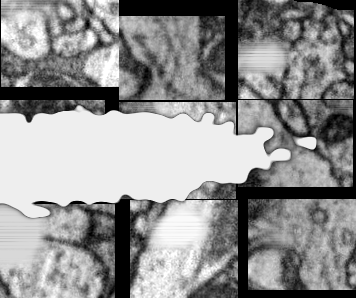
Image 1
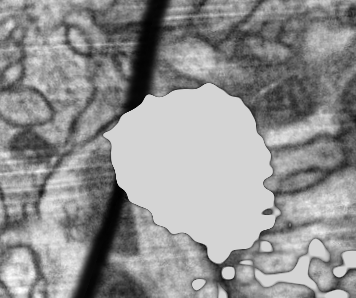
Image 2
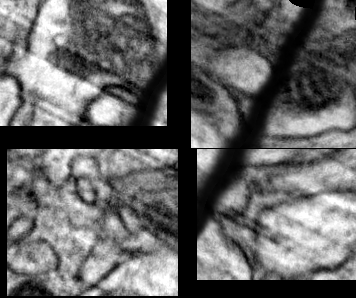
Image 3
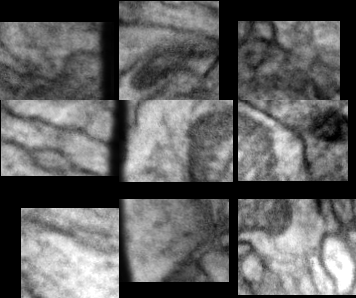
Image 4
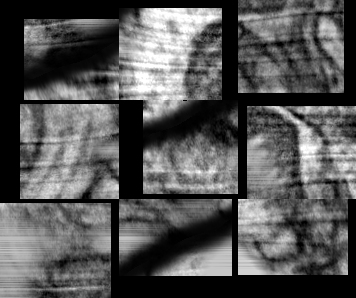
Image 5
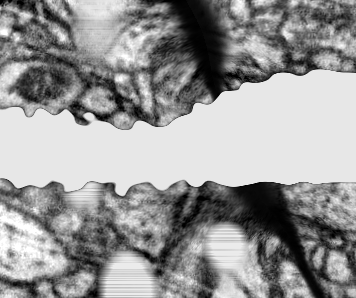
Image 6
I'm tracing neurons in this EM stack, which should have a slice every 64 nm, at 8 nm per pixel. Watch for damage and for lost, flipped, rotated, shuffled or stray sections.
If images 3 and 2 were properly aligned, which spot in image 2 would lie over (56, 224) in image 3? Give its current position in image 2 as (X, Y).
(47, 73)

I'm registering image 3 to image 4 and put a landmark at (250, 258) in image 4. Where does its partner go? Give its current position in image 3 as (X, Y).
(104, 101)

